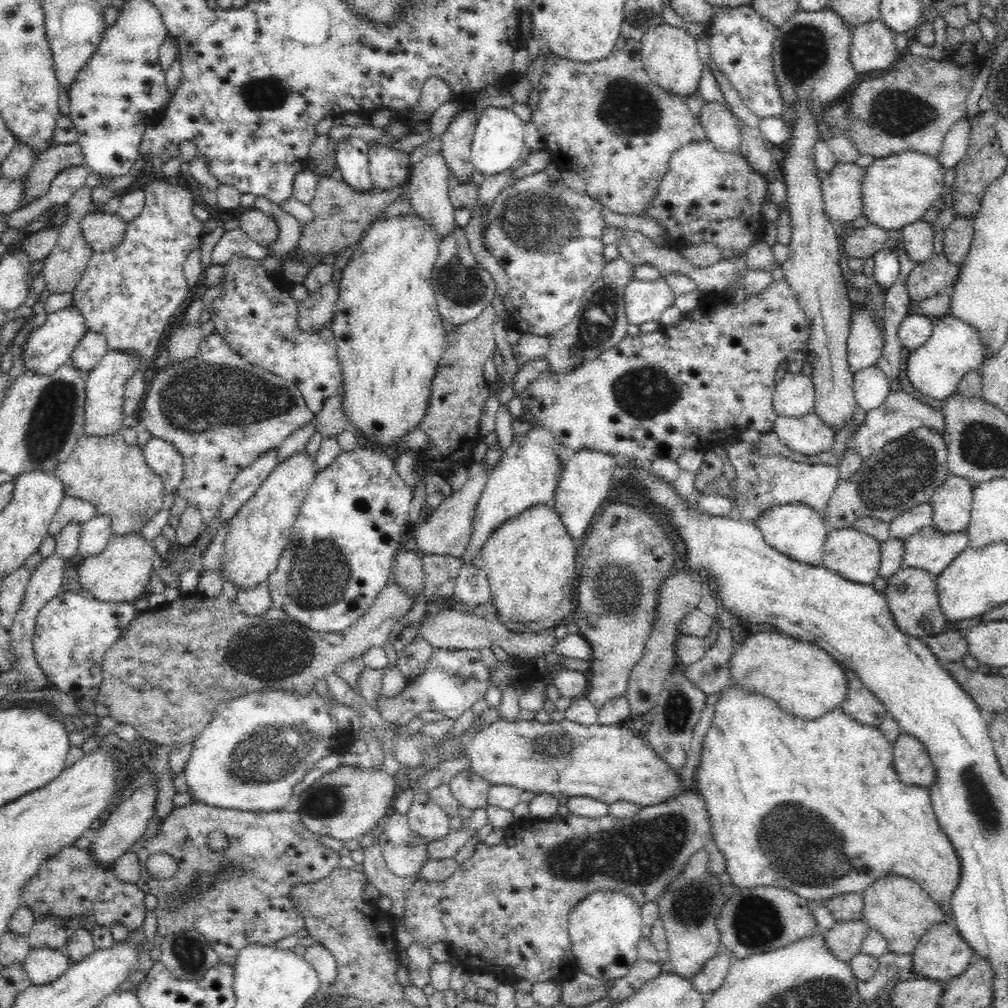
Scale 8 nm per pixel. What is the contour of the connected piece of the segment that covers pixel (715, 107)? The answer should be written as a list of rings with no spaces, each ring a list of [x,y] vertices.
[[[704,101],[698,116],[708,139],[724,152],[739,150],[739,126],[726,103]]]

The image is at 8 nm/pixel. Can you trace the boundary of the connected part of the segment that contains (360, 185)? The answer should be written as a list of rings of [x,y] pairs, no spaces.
[[[359,137],[339,140],[335,146],[337,175],[359,191],[374,187],[369,175],[368,149],[368,142]]]

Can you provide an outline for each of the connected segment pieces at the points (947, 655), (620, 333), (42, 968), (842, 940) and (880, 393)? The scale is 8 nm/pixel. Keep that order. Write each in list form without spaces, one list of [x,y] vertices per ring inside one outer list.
[[[942,630],[935,635],[924,635],[921,639],[932,649],[943,665],[948,662],[961,663],[964,656],[970,654],[968,639],[960,630]]]
[[[622,257],[607,262],[600,280],[596,280],[584,292],[575,318],[564,329],[549,337],[549,352],[545,357],[549,374],[577,370],[582,364],[599,358],[606,350],[613,350],[629,336],[626,301],[623,299],[626,286],[635,278],[634,267]]]
[[[50,946],[31,948],[24,962],[24,969],[28,971],[32,984],[40,986],[60,978],[71,961],[64,950],[57,950]]]
[[[864,918],[836,921],[834,926],[824,934],[830,950],[844,961],[849,961],[862,951],[864,940],[871,930]]]
[[[878,366],[854,372],[855,402],[865,412],[880,408],[891,392],[890,382]]]

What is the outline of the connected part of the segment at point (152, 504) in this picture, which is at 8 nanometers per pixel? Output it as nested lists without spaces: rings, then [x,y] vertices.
[[[119,433],[81,436],[72,455],[53,472],[64,483],[66,496],[91,502],[96,514],[110,515],[113,535],[140,532],[163,509],[164,481],[149,468],[142,446],[126,443]]]

